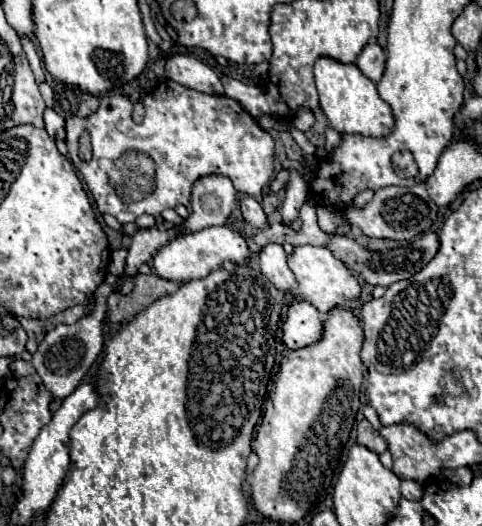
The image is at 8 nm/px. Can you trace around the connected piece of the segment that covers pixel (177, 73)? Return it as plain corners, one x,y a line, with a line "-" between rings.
176,55
166,61
166,77
188,87
196,89
200,93
212,93
222,95
224,87
218,79
218,75
204,65
202,61
190,57
190,55

